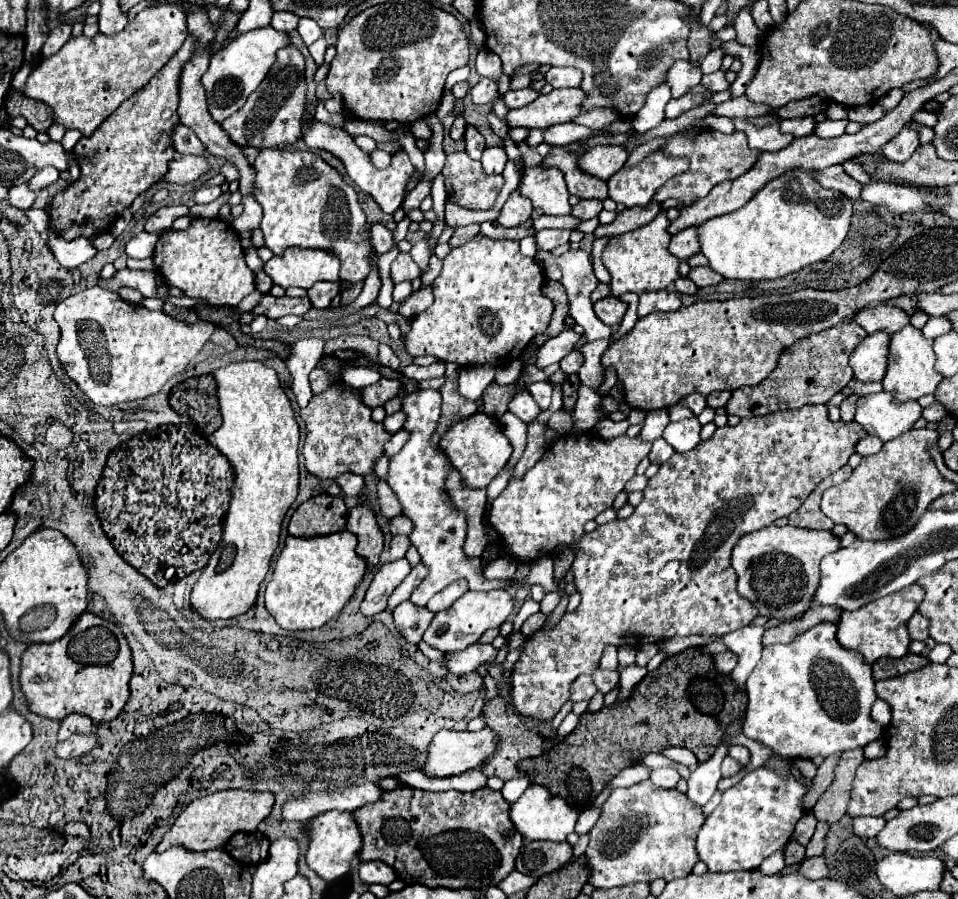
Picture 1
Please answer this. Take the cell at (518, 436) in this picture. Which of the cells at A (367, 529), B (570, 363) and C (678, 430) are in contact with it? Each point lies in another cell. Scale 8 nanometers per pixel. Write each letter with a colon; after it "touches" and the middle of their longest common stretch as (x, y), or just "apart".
A: apart
B: apart
C: apart

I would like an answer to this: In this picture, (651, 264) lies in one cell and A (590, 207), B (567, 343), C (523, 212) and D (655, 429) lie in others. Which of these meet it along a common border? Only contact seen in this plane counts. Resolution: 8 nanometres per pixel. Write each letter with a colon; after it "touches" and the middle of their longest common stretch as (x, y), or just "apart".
A: apart
B: apart
C: apart
D: apart

